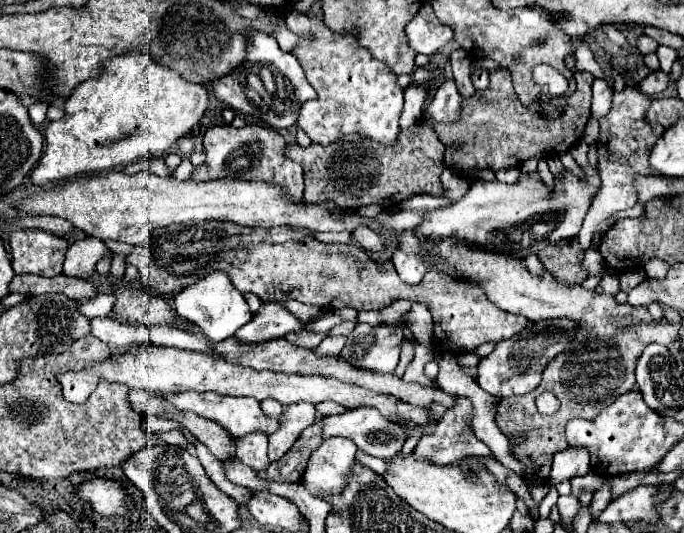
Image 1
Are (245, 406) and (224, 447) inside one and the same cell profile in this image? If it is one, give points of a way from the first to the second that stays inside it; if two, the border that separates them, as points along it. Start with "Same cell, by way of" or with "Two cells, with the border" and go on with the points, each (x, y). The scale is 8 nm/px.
Two cells, with the border (181, 412), (192, 412), (200, 417), (210, 419), (210, 421), (226, 429), (235, 440)

